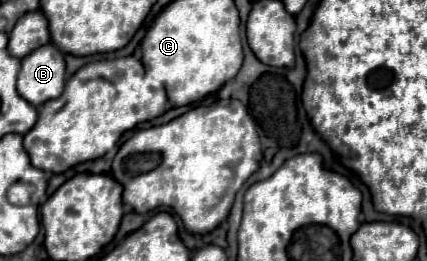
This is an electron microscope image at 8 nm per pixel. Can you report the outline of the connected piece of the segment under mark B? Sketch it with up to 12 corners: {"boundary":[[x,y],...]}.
{"boundary":[[57,45],[23,61],[17,91],[31,105],[61,95],[65,61]]}

